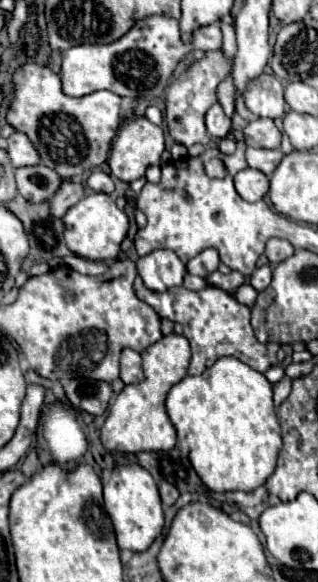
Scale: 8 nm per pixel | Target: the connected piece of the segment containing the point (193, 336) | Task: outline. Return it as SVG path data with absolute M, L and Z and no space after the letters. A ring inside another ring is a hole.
M138 275L134 279L134 291L136 291L136 297L142 299L144 303L148 303L152 309L156 309L156 313L160 317L166 317L184 327L184 335L192 347L192 361L190 361L188 375L204 373L204 369L212 367L216 363L216 359L220 359L224 355L234 355L236 359L240 359L242 363L250 365L252 369L260 371L260 373L278 365L276 351L280 349L280 345L260 343L254 337L254 331L250 327L250 309L246 305L238 303L234 299L234 295L230 295L228 291L218 289L218 287L204 287L202 291L188 291L184 287L176 287L176 289L168 289L164 293L156 293L156 291L146 289Z

